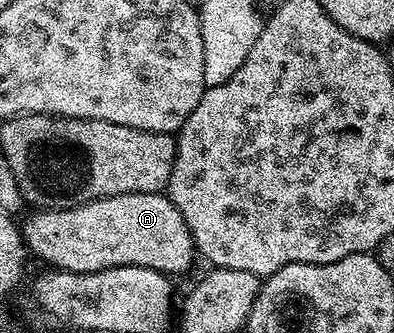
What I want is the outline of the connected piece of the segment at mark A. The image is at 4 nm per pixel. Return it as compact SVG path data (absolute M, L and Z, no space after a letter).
M164 192L159 193L120 193L114 197L100 197L98 201L92 201L86 205L80 205L74 209L43 209L40 211L30 212L30 217L26 219L25 225L23 221L23 236L25 238L25 247L30 254L33 253L41 261L46 261L46 266L52 267L57 271L67 273L94 273L100 269L110 269L111 267L127 267L134 265L135 267L151 267L155 271L166 275L174 275L173 273L185 273L193 265L193 257L195 258L195 246L193 244L193 236L187 227L187 223L183 219L183 215L179 215L179 211L174 207L173 202L169 200Z

